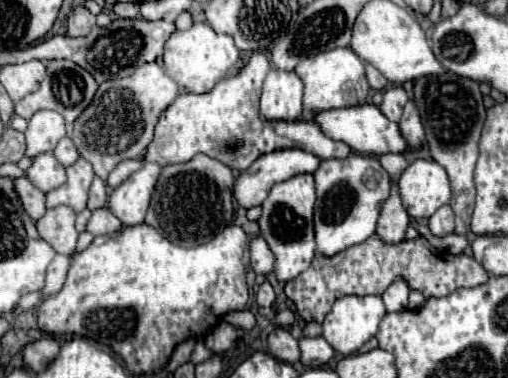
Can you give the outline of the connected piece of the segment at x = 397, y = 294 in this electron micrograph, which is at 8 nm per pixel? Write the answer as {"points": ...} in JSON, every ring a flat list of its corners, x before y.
{"points":[[394,279,394,283,384,291,382,299,390,313,404,311,408,307,408,283,404,279]]}

